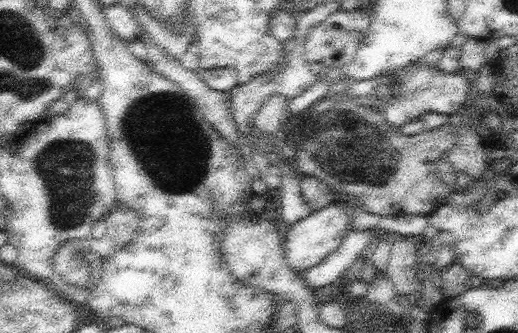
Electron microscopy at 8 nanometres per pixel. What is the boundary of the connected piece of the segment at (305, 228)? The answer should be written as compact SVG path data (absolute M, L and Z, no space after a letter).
M337 201L289 226L284 243L285 261L293 271L304 273L310 270L341 245L349 230L353 230L353 219L348 214L348 205L349 203Z

